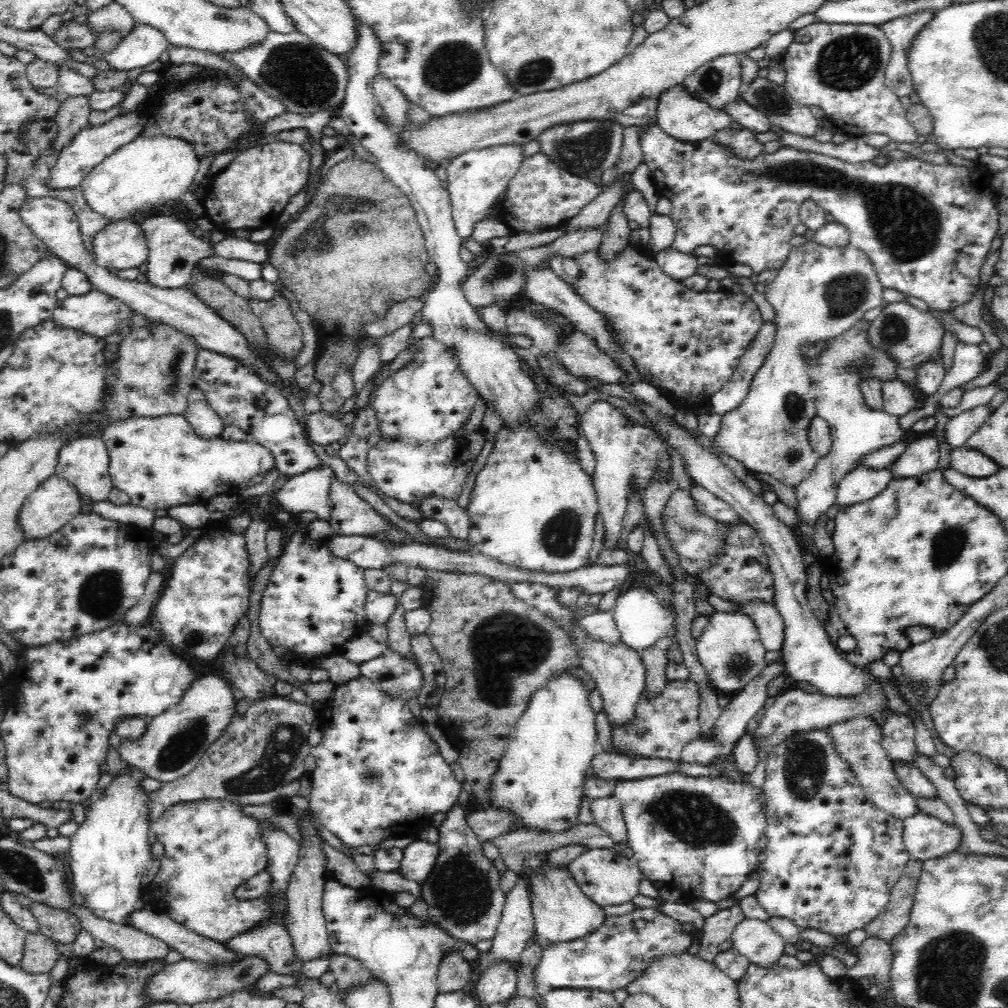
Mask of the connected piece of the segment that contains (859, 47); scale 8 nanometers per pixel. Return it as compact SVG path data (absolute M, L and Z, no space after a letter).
M812 23L794 31L794 41L780 56L786 69L783 87L798 104L822 108L825 117L831 120L829 126L847 133L850 137L876 132L876 134L888 134L892 144L913 143L917 134L907 119L907 111L900 104L899 96L885 84L892 47L882 29L874 25Z

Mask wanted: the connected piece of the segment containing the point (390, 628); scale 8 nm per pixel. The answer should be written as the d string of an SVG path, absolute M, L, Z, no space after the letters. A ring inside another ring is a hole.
M398 604L397 609L395 610L394 613L392 613L390 620L387 622L386 627L387 627L388 638L387 638L386 644L388 645L390 650L397 652L398 654L402 655L402 657L406 657L406 658L410 659L410 661L412 661L412 663L414 663L414 667L418 667L418 669L420 669L420 673L421 673L421 668L419 668L417 658L415 658L415 654L413 653L413 648L411 645L412 634L410 634L408 632L407 624L405 621L404 611L405 610L402 608L402 606L400 604Z

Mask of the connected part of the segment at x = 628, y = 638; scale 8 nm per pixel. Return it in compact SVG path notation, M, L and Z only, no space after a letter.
M634 585L627 586L616 598L615 606L611 608L617 629L625 645L635 651L641 651L656 642L660 636L675 634L676 613L674 608L666 609L658 597L651 591L643 590Z

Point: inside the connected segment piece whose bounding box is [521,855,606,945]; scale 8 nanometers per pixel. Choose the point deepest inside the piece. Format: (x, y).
(562, 913)

